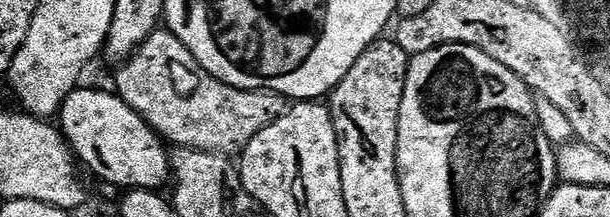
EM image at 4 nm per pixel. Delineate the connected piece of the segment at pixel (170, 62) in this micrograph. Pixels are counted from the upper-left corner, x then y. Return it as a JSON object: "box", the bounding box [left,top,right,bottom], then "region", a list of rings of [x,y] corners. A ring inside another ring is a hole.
{"box":[117,30,288,157],"region":[[[169,30],[151,34],[117,72],[117,95],[150,123],[163,141],[179,148],[220,152],[233,157],[288,107],[287,97],[279,92],[228,86],[208,74],[208,70],[196,62],[192,50]]]}

